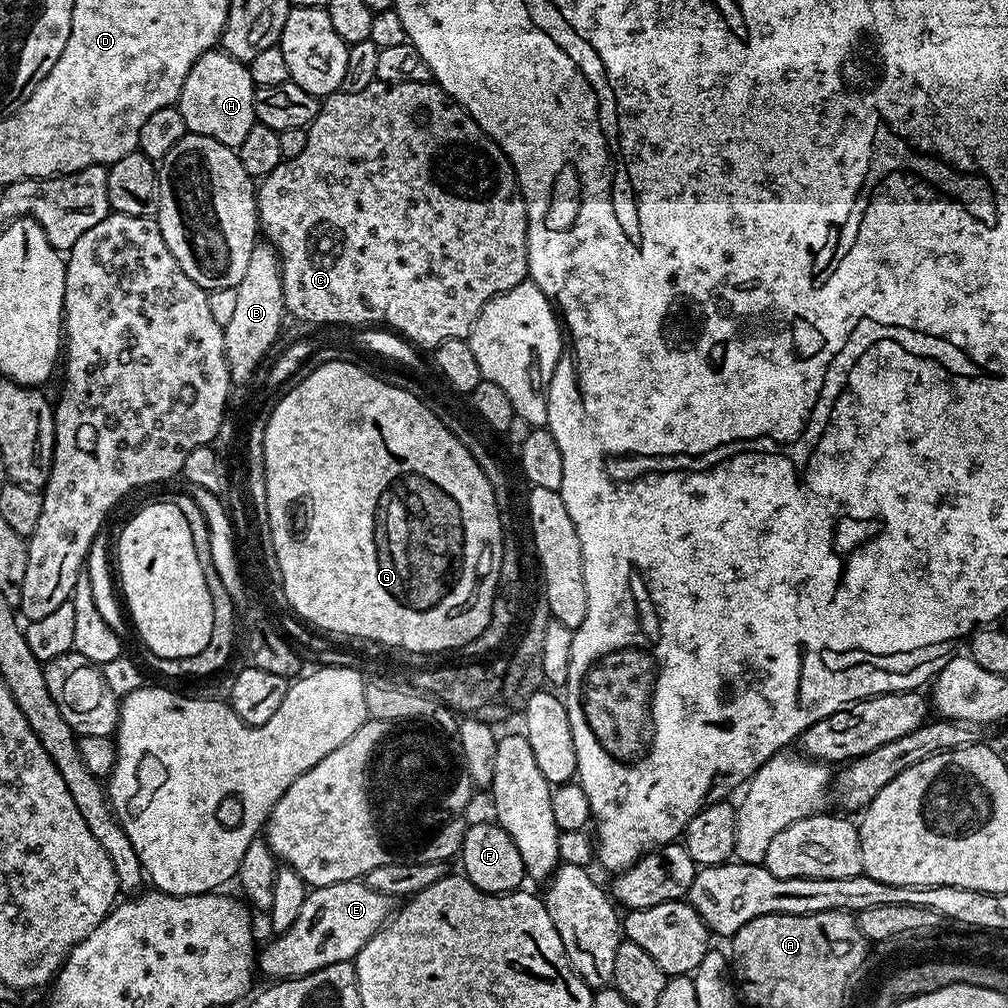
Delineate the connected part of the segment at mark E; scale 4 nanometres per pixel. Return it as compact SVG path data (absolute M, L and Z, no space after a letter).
M363 880L334 882L330 886L312 888L302 911L290 930L279 933L268 945L263 945L258 956L258 968L273 981L291 980L311 972L334 966L338 962L355 961L357 954L378 934L378 930L388 923L393 915L393 897L370 890Z

